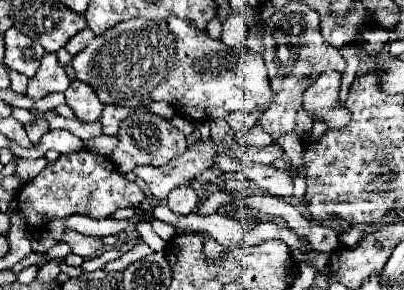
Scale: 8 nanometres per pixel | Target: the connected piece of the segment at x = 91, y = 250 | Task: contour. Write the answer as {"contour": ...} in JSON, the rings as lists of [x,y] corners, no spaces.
{"contour":[[[66,231],[62,241],[66,241],[72,247],[72,253],[82,255],[82,257],[96,257],[104,249],[104,241],[100,237],[82,235],[78,231]]]}

